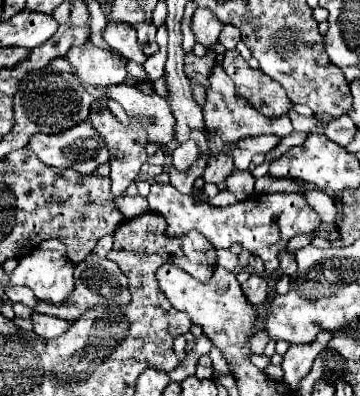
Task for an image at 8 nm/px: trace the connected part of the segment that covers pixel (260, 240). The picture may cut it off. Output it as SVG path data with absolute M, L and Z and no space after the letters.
M153 184L147 200L151 210L167 220L169 236L181 236L189 230L199 230L217 250L241 244L253 256L259 256L263 260L267 272L275 272L279 268L279 252L293 236L301 232L315 232L315 228L321 224L317 212L301 194L255 194L249 200L237 202L233 206L217 208L203 200L177 192L171 184Z

